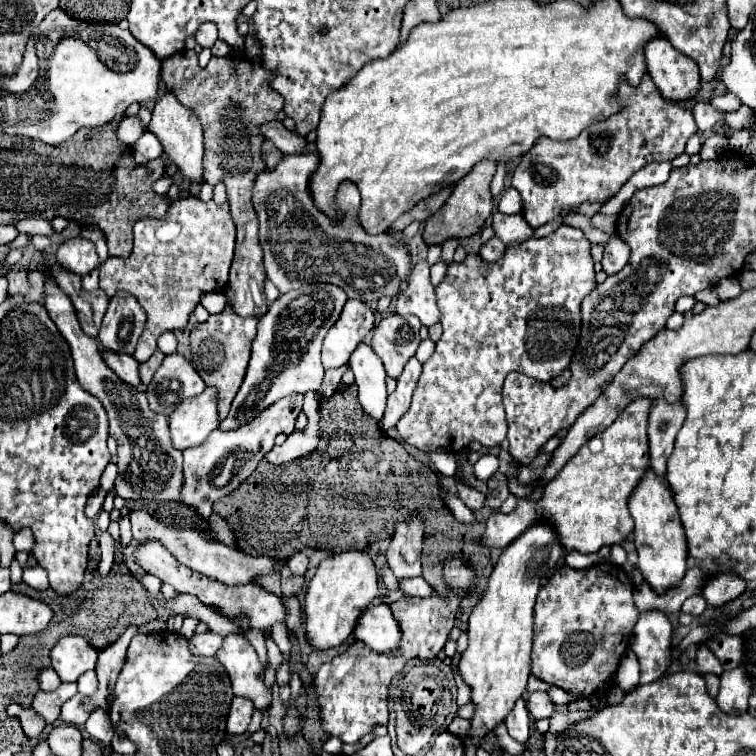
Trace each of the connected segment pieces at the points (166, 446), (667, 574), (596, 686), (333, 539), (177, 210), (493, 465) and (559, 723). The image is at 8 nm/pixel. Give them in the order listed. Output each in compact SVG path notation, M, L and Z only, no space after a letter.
M46 275L46 297L44 307L50 313L50 319L58 325L58 331L68 341L76 377L82 383L82 387L100 399L108 413L110 433L114 435L118 443L118 477L114 483L116 495L122 499L156 499L156 501L180 501L182 495L182 453L172 447L170 443L170 431L166 427L168 419L164 415L152 413L146 401L146 393L138 391L136 387L130 387L128 383L122 383L118 375L102 361L98 341L88 337L76 319L74 305L58 285L54 285L52 277Z
M652 467L646 469L646 475L634 487L628 499L628 511L634 519L634 545L638 551L638 567L644 573L644 579L652 585L652 589L656 593L664 593L666 589L678 585L684 579L688 551L682 523L678 519L678 509L672 501L672 493Z
M598 563L590 569L582 569L582 571L576 571L568 565L560 567L544 587L540 587L540 593L538 593L538 599L536 599L536 607L534 607L534 643L532 643L532 675L542 679L544 683L548 685L556 685L560 689L564 689L568 695L572 697L592 697L594 693L602 693L606 695L614 683L614 675L616 675L616 669L618 669L618 663L624 655L624 651L628 649L628 643L630 643L630 635L632 635L632 629L634 629L634 623L638 619L638 613L634 609L634 599L632 599L632 591L634 591L634 585L630 583L628 575L618 567L618 565L612 565L612 563Z
M354 385L346 387L346 391L336 393L330 401L322 403L320 429L322 435L318 451L314 451L310 457L290 461L286 465L272 465L264 459L250 475L250 479L246 479L236 491L214 503L214 513L218 513L228 521L236 539L236 547L246 547L246 553L250 555L264 553L266 557L276 557L276 561L288 559L294 551L302 551L304 547L324 549L330 553L366 549L370 543L376 543L380 539L390 539L396 523L400 523L402 519L408 519L410 515L422 515L426 523L422 577L432 587L438 589L440 585L444 585L442 579L444 559L448 557L448 553L464 549L464 553L470 553L472 561L476 563L478 571L476 579L480 583L480 589L484 589L492 573L490 551L482 549L482 545L478 543L484 531L484 523L476 521L472 525L464 525L454 519L454 515L440 497L438 475L432 473L430 467L416 461L398 441L388 439L386 435L382 435L382 431L378 431L374 419L370 419L362 411Z
M186 197L170 203L162 219L142 217L134 225L134 249L128 259L108 259L100 265L100 289L112 298L118 291L130 293L146 311L146 327L134 351L134 359L144 363L154 351L164 331L184 329L190 313L204 293L222 291L228 283L236 225L228 203L202 203Z
M491 454L482 456L474 465L474 473L478 479L488 479L496 469L498 469L498 457Z
M574 711L574 713L568 713L568 715L562 715L562 713L554 713L550 717L550 731L554 735L560 735L570 723L576 723L576 721L582 721L586 717L594 715L594 711Z

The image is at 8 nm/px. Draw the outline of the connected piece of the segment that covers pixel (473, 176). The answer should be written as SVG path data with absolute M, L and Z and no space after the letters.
M480 161L474 165L468 177L464 177L450 193L446 203L440 207L438 213L434 213L426 225L424 225L424 243L430 245L442 245L448 239L464 239L464 237L474 237L486 223L486 219L492 215L494 203L490 195L490 181L496 173L496 165L490 161Z

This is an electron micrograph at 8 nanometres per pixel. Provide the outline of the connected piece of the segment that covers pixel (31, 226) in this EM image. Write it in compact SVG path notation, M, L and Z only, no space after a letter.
M24 219L24 221L16 221L14 227L20 233L32 233L32 235L52 235L54 229L48 221L42 219Z

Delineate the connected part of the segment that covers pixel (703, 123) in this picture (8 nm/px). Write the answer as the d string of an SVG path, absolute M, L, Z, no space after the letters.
M698 101L698 103L694 105L692 113L694 113L694 119L696 119L700 131L714 129L716 123L724 119L724 113L722 113L722 111L716 111L710 103L702 103L702 101Z

